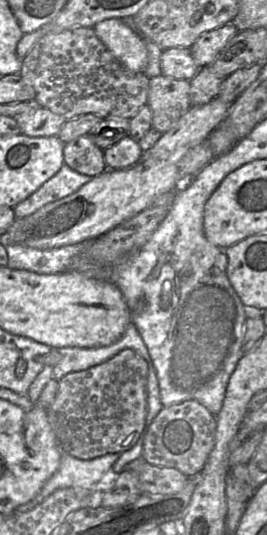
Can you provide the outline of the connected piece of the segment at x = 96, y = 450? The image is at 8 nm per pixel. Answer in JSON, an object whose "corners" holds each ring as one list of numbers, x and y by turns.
{"corners":[[124,349,102,364,60,379,57,395,49,408,49,421,61,450,78,459,90,460,131,449,145,426,147,380,146,360,131,349]]}

